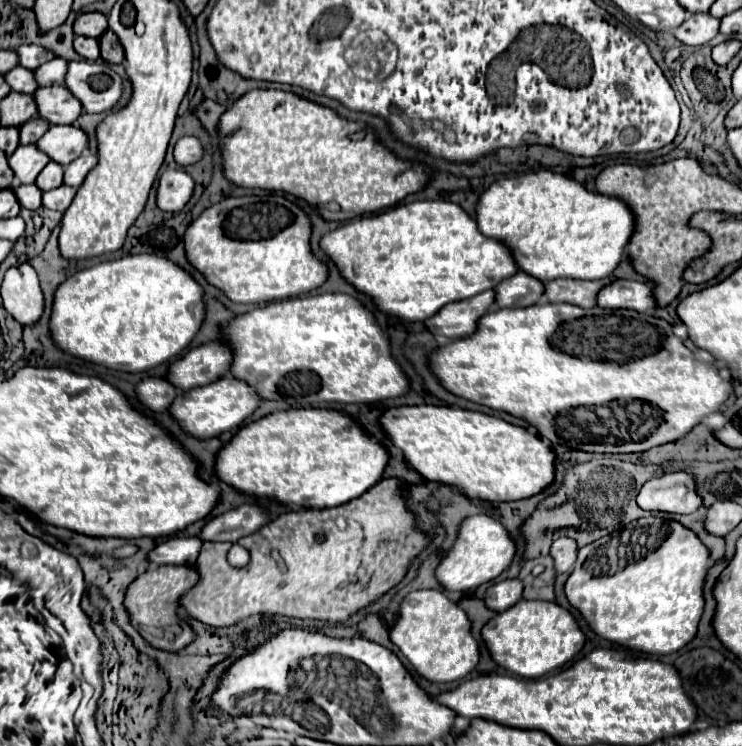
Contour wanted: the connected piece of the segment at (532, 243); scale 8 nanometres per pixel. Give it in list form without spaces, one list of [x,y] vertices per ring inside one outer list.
[[[543,169],[495,181],[477,203],[477,225],[485,235],[507,243],[513,249],[519,267],[541,281],[559,277],[603,279],[609,277],[627,257],[627,245],[635,233],[635,215],[623,199],[589,191],[585,183],[569,175]]]

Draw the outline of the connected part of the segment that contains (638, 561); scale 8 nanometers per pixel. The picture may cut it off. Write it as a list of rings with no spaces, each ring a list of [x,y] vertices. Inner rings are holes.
[[[649,515],[649,517],[641,517],[641,519],[635,519],[631,521],[629,525],[625,525],[623,529],[619,531],[613,531],[593,543],[589,543],[587,547],[581,547],[579,549],[579,555],[577,555],[577,563],[575,563],[575,569],[571,573],[571,577],[567,579],[565,583],[565,593],[567,593],[567,599],[573,607],[577,607],[581,611],[581,615],[587,619],[589,627],[603,639],[609,639],[613,643],[619,643],[623,647],[629,647],[633,651],[643,651],[643,653],[657,653],[657,655],[667,655],[667,653],[673,653],[673,651],[679,651],[681,647],[685,647],[687,643],[691,643],[695,637],[697,637],[697,627],[699,627],[699,621],[703,617],[703,609],[705,609],[705,597],[703,597],[703,585],[705,585],[705,577],[707,577],[707,569],[709,569],[709,549],[703,545],[703,541],[691,531],[687,529],[683,523],[679,521],[667,521],[663,517],[655,517],[655,515]]]

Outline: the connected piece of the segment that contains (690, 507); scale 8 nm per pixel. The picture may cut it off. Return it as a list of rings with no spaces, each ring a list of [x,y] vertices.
[[[675,471],[647,481],[637,495],[637,503],[647,511],[693,513],[703,505],[703,499],[697,493],[697,477],[687,471]]]

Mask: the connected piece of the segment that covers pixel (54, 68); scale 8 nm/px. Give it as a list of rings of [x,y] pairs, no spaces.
[[[55,57],[53,61],[41,65],[35,69],[35,77],[39,87],[47,87],[47,85],[57,85],[57,83],[65,83],[65,75],[67,75],[67,65],[69,61],[63,57]]]

